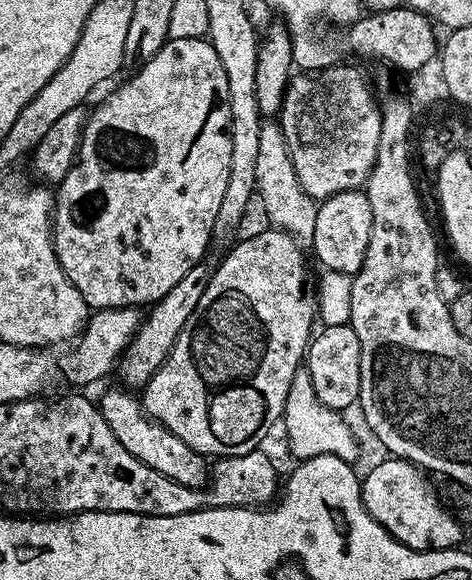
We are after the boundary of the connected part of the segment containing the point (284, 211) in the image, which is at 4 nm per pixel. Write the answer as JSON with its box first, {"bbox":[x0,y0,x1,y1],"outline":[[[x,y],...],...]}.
{"bbox":[256,119,318,242],"outline":[[[263,119],[258,152],[256,192],[260,200],[262,196],[262,208],[270,219],[269,223],[299,242],[313,241],[318,204],[308,194],[304,194],[304,186],[300,186],[296,166],[292,166],[292,158],[288,154],[288,142],[284,142],[284,130],[277,119]]]}

